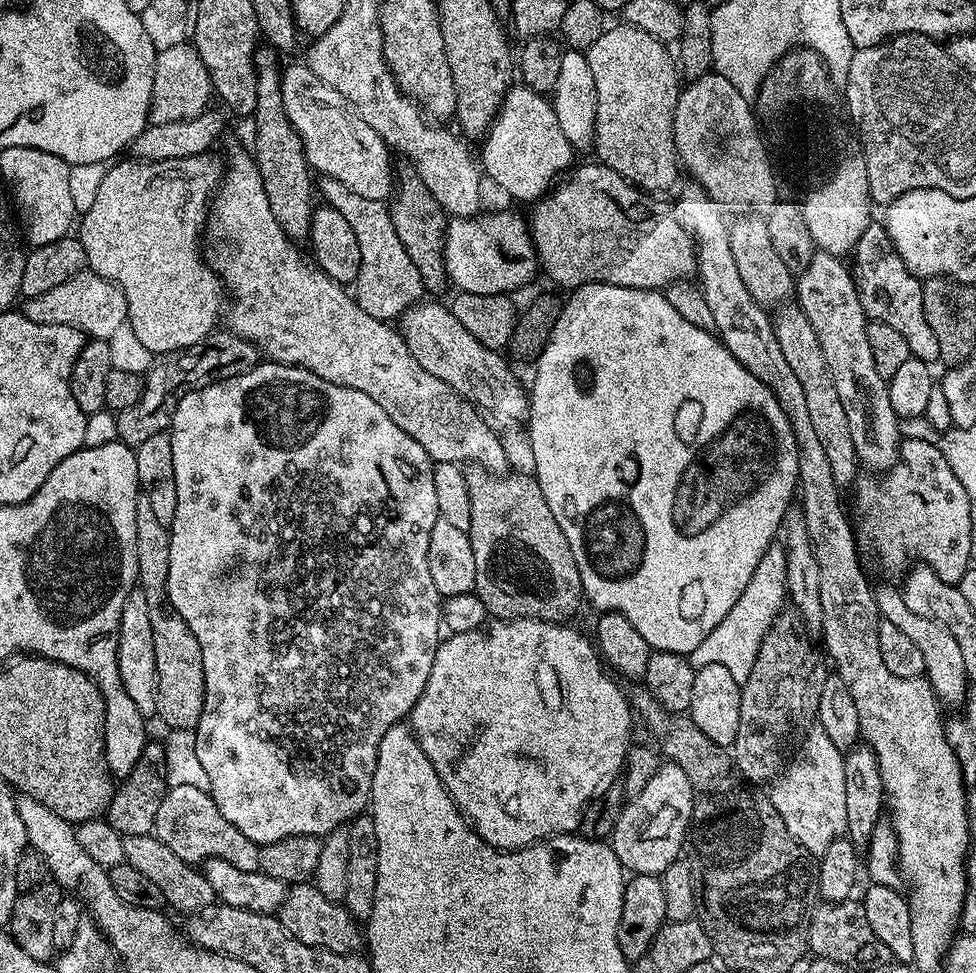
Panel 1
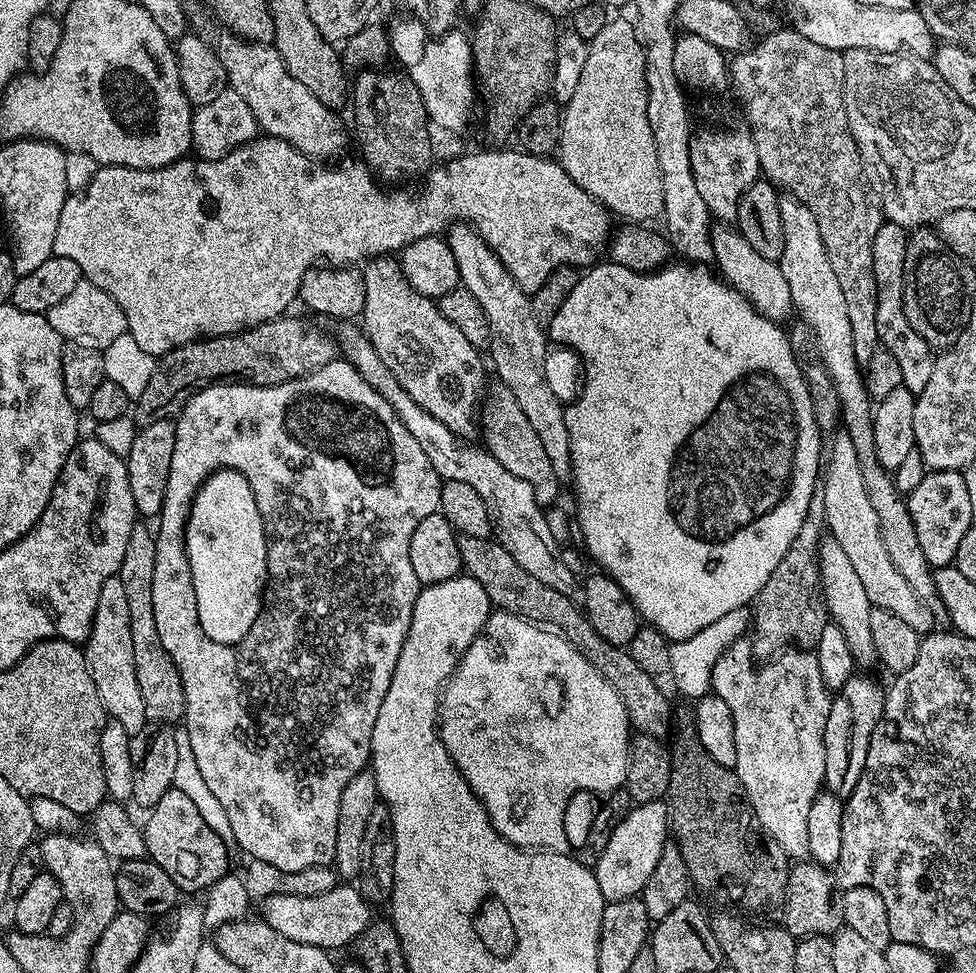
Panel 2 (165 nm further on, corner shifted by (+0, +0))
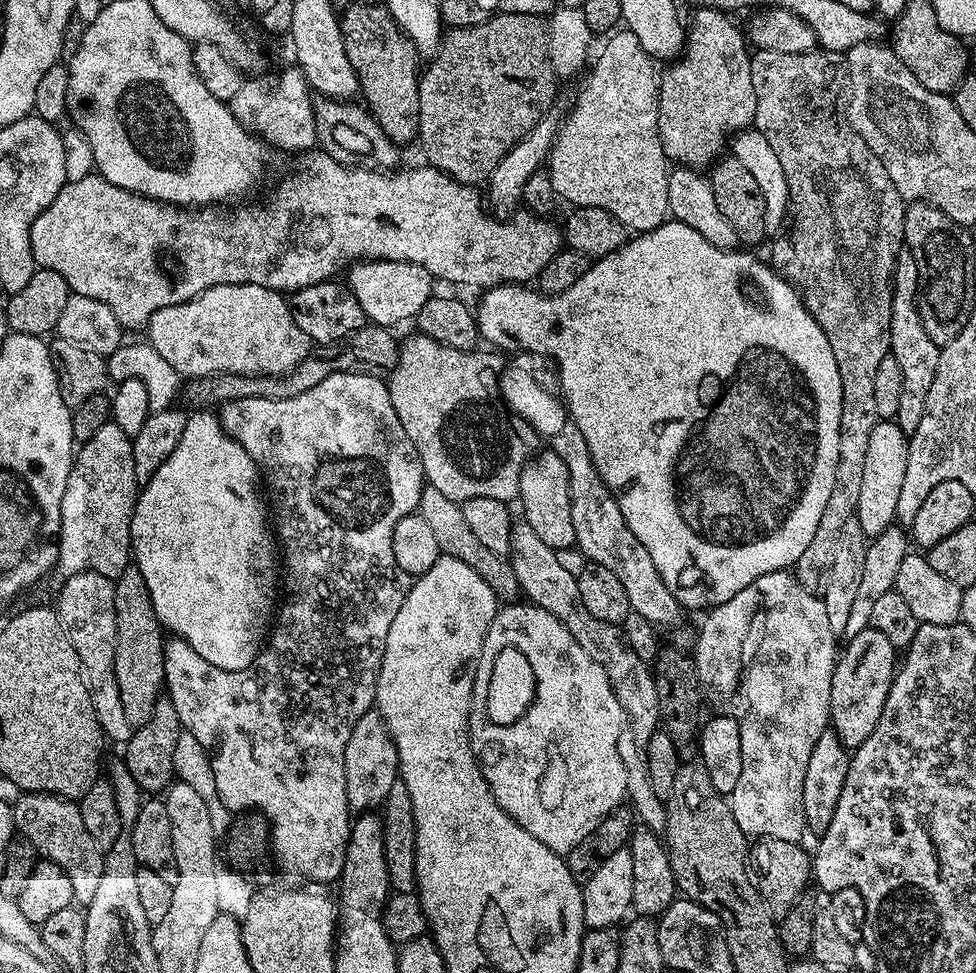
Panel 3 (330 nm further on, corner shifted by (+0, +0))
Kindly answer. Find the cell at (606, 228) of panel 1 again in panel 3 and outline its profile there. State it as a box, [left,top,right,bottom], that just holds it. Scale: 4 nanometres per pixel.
[30,150,562,330]

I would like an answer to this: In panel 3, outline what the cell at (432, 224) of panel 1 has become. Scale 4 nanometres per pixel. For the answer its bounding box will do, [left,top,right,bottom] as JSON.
[340,4,422,146]

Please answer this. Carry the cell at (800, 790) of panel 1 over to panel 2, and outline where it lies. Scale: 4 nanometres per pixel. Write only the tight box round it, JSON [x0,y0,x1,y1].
[711,638,832,862]

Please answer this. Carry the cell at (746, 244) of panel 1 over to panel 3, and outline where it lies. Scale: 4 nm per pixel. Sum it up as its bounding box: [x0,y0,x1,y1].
[658,7,756,170]

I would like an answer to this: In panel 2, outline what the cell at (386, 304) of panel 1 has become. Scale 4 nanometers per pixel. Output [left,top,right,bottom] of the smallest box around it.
[362,255,486,438]

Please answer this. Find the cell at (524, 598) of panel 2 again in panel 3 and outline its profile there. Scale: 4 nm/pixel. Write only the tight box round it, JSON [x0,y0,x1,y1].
[418,487,520,602]

